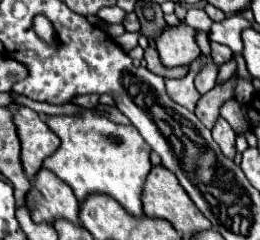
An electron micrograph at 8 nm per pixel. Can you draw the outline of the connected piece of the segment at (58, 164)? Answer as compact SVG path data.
M94 111L48 117L46 125L60 137L60 147L54 155L44 159L42 167L50 169L64 183L68 183L78 201L86 199L90 193L106 193L114 197L128 213L136 217L144 215L140 193L152 163L150 147L140 133L136 133L136 127L116 125L106 115Z

